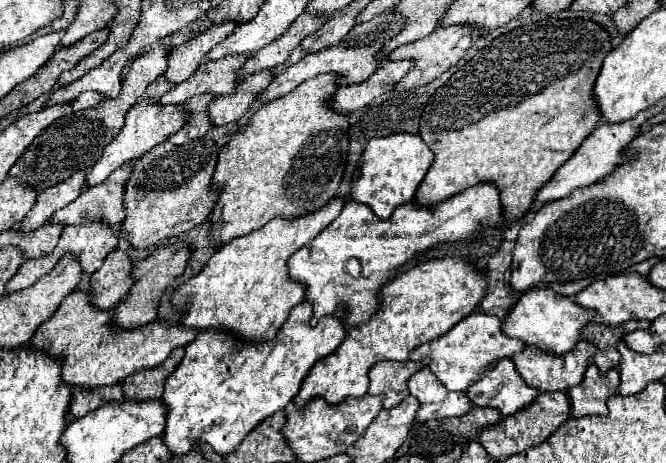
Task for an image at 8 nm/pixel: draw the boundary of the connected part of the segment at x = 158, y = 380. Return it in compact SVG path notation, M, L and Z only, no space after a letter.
M176 348L160 366L140 370L130 374L124 380L124 398L128 400L146 400L146 398L162 398L166 378L176 370L180 360L184 358L184 348Z

